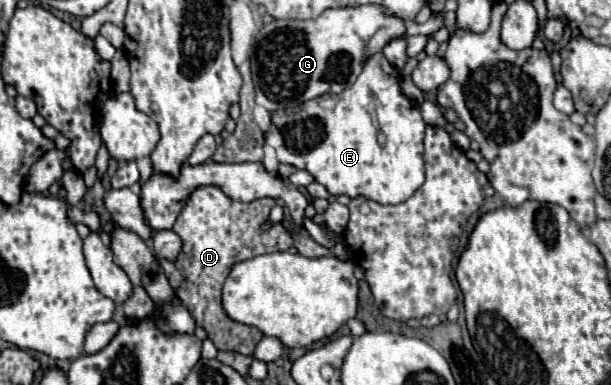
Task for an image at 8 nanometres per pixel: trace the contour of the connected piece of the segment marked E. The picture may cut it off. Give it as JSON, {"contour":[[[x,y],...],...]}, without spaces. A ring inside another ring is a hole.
{"contour":[[[376,53],[374,57],[370,57],[366,63],[364,63],[364,71],[360,73],[360,77],[356,79],[356,83],[346,89],[344,93],[338,95],[338,101],[336,101],[336,109],[334,111],[328,111],[328,109],[322,109],[316,101],[306,101],[304,105],[298,107],[298,111],[292,111],[292,117],[286,115],[284,111],[276,111],[272,113],[272,125],[270,125],[270,131],[268,131],[268,137],[266,137],[266,143],[270,147],[274,147],[276,155],[278,155],[278,161],[280,163],[286,163],[286,165],[292,165],[296,169],[306,169],[318,183],[322,183],[332,195],[348,195],[348,197],[366,197],[366,199],[372,199],[376,203],[386,203],[386,205],[396,205],[396,203],[402,203],[406,201],[408,197],[414,195],[414,191],[424,183],[424,159],[422,159],[422,153],[424,153],[424,131],[426,131],[426,123],[420,115],[420,109],[414,101],[410,101],[402,89],[400,89],[400,73],[394,69],[394,65],[388,63],[388,59],[382,55],[382,53]],[[378,133],[382,133],[386,137],[386,143],[380,145],[378,143]]]}

